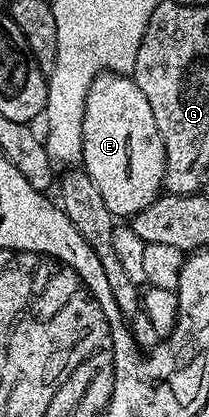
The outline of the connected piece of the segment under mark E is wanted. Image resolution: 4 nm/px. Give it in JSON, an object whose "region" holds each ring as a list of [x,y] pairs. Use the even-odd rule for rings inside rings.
{"region":[[[103,72],[93,80],[89,88],[89,96],[85,100],[85,120],[83,121],[82,169],[93,184],[101,191],[105,199],[105,208],[116,219],[127,220],[132,214],[141,212],[141,208],[149,208],[164,189],[165,176],[165,144],[161,140],[161,132],[157,128],[157,120],[153,116],[153,108],[149,108],[149,100],[141,88],[137,88],[134,77],[127,78],[123,72]]]}

